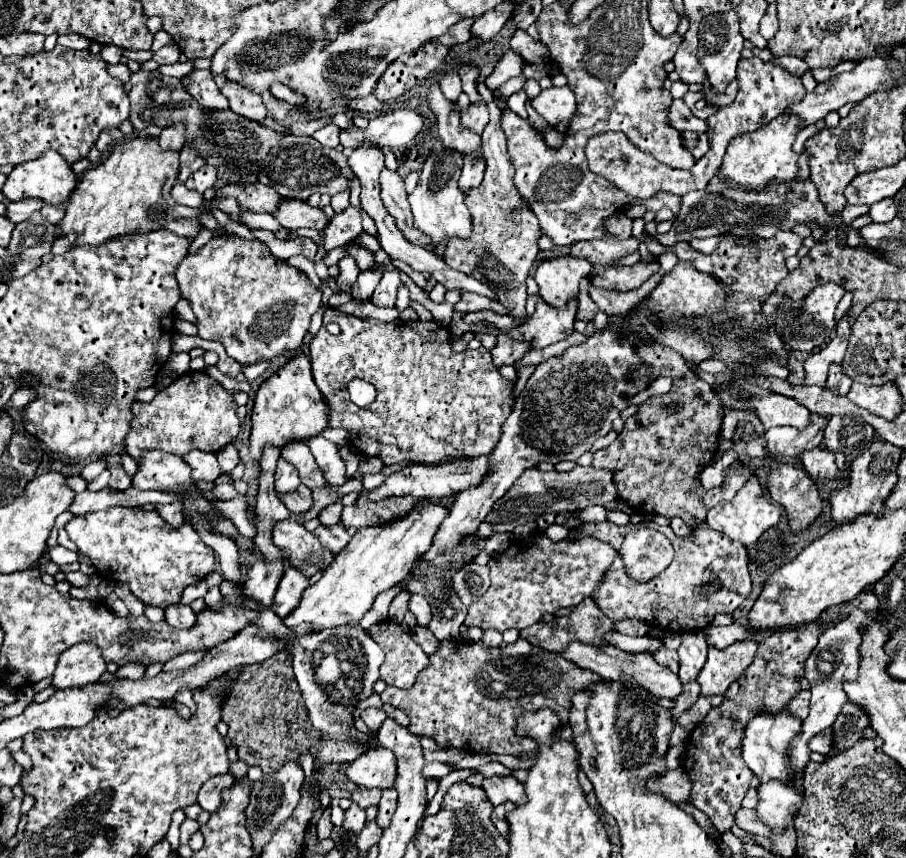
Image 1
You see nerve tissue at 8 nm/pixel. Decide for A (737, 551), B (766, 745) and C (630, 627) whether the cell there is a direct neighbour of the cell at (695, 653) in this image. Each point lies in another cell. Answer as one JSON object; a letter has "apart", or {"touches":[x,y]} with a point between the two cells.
{"A":{"touches":[691,630]},"B":"apart","C":"apart"}

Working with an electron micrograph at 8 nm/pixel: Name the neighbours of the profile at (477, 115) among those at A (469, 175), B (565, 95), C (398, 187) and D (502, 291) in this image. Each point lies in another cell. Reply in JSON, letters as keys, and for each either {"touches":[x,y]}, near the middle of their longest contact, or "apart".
{"A":"apart","B":"apart","C":"apart","D":{"touches":[488,119]}}

